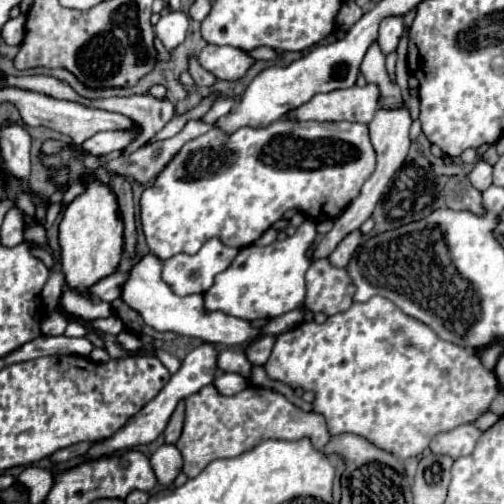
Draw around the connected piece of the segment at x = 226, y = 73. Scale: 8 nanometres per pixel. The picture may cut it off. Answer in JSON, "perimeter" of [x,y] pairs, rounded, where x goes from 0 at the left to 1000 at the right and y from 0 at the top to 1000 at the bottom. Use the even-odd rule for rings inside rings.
{"perimeter":[[[409,89],[397,101],[393,121],[425,153],[452,157],[452,161],[476,157],[504,125],[504,117],[488,101],[468,97],[468,93],[452,93],[452,89],[440,89],[440,93]]]}

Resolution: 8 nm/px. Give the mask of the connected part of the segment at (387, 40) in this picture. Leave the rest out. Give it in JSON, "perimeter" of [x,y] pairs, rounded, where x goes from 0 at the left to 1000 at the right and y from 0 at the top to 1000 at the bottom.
{"perimeter":[[[766,34],[750,58],[750,85],[758,101],[770,109],[786,97],[790,81],[798,73],[798,38],[794,34]]]}

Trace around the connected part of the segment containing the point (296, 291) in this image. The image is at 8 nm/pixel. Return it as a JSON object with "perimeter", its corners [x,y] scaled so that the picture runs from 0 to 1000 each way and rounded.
{"perimeter":[[[603,438],[587,466],[544,478],[528,490],[480,490],[464,522],[429,546],[425,565],[405,581],[405,605],[417,617],[440,617],[448,625],[472,629],[472,633],[536,633],[552,629],[560,621],[571,621],[579,613],[591,613],[603,605],[603,542],[615,530],[615,514],[607,506],[615,482],[623,478],[627,446],[619,438]]]}

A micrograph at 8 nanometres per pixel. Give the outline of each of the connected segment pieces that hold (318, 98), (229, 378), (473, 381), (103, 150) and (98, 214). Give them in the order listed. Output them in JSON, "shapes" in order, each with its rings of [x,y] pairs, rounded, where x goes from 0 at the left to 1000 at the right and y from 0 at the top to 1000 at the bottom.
{"shapes":[[[[726,165],[722,173],[667,177],[655,185],[623,188],[607,208],[575,220],[575,236],[623,236],[623,240],[706,240],[734,244],[750,216],[754,177],[746,165]]],[[[444,740],[433,752],[425,752],[425,764],[433,768],[433,776],[440,784],[468,784],[468,780],[484,776],[496,760],[488,756],[488,748],[472,744],[472,740]]],[[[766,589],[698,601],[690,617],[651,629],[639,645],[615,637],[552,665],[552,681],[524,728],[540,752],[627,780],[623,815],[647,827],[655,863],[714,863],[794,911],[833,907],[861,863],[905,851],[913,839],[937,839],[992,776],[984,744],[956,728],[948,696],[869,673],[853,649],[806,629]]],[[[226,258],[190,264],[163,284],[163,300],[188,312],[208,310],[224,300],[244,296],[258,280],[266,280],[274,264],[262,258]]],[[[171,359],[171,379],[155,387],[127,423],[119,442],[119,490],[123,490],[123,534],[139,573],[163,589],[179,589],[179,569],[198,554],[234,538],[242,494],[246,494],[246,442],[234,427],[234,399],[222,375],[198,359]]]]}

